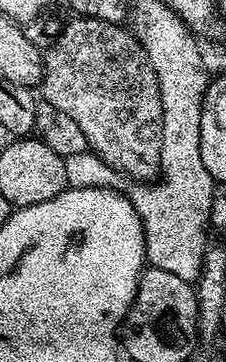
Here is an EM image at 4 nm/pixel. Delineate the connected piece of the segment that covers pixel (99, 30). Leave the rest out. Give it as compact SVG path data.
M82 16L72 17L72 22L68 24L64 30L60 29L56 33L50 46L46 47L43 56L43 81L41 83L42 101L53 104L53 108L57 108L60 112L65 112L65 116L69 116L77 124L77 128L81 128L81 132L85 132L85 140L92 154L97 155L101 160L105 160L105 164L109 164L120 176L127 174L131 180L155 180L160 177L161 171L161 148L163 147L163 93L159 87L157 76L153 72L153 64L149 64L147 53L143 50L143 45L137 41L134 33L126 25L117 22L102 22L99 18L84 18Z

